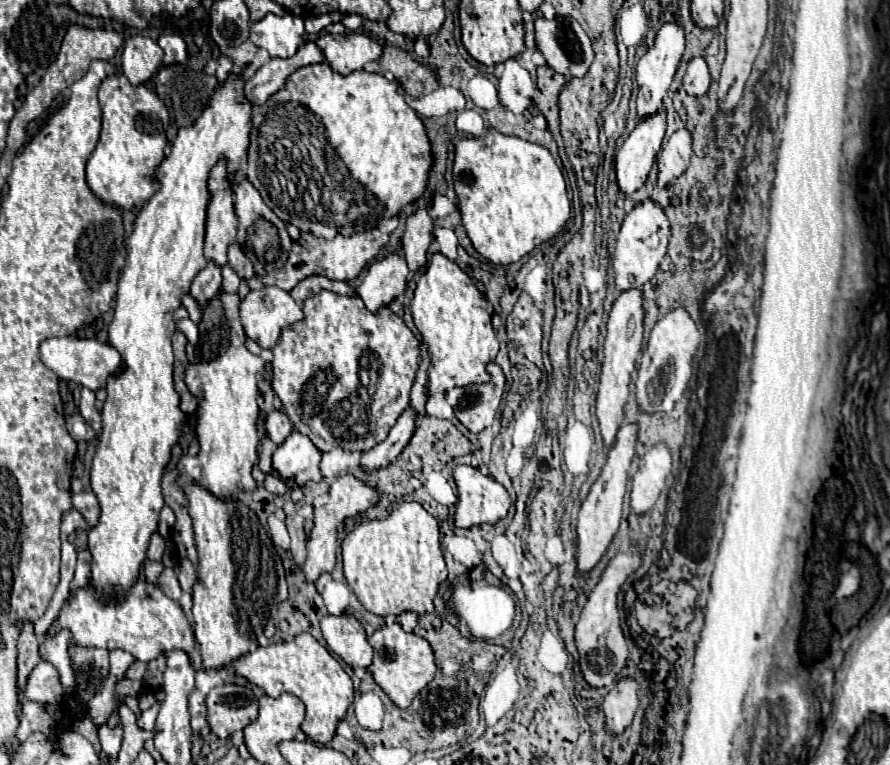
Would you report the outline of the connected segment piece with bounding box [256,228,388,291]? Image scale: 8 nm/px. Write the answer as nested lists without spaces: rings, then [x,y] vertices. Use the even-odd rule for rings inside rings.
[[[377,228],[365,230],[364,233],[354,233],[350,237],[336,235],[330,241],[324,237],[316,237],[314,233],[300,233],[300,239],[294,241],[294,245],[288,251],[288,259],[284,263],[284,269],[274,269],[270,273],[256,275],[256,279],[262,285],[276,285],[276,287],[286,289],[286,291],[296,287],[298,281],[302,281],[310,275],[322,275],[322,277],[338,279],[338,281],[352,281],[354,277],[358,277],[358,273],[366,265],[370,265],[376,259],[376,255],[380,253],[380,249],[386,243],[388,243],[388,237],[384,233],[380,233]]]

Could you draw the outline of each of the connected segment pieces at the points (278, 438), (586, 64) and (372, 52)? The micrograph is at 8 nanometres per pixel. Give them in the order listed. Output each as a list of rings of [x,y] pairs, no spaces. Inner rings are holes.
[[[270,411],[264,419],[264,431],[266,435],[272,439],[272,443],[280,445],[290,433],[292,433],[292,423],[290,419],[286,417],[286,413],[282,411]]]
[[[554,17],[554,19],[536,19],[536,47],[544,55],[548,67],[552,67],[556,73],[564,77],[584,77],[594,61],[594,51],[590,45],[588,35],[572,17]]]
[[[324,33],[316,39],[316,45],[326,57],[326,63],[340,75],[362,69],[366,63],[376,61],[382,55],[382,47],[376,39],[358,33],[330,35]]]

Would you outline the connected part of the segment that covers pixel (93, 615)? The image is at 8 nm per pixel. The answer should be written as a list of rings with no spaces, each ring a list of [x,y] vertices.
[[[144,579],[136,581],[124,603],[114,605],[110,599],[100,603],[98,593],[94,589],[80,589],[74,593],[70,601],[64,603],[60,617],[48,631],[48,635],[58,633],[60,629],[70,629],[72,641],[84,647],[98,649],[124,649],[132,653],[138,661],[150,663],[158,659],[162,653],[170,653],[174,649],[182,649],[188,657],[194,655],[196,637],[194,631],[176,601],[166,597],[158,585],[150,585]]]

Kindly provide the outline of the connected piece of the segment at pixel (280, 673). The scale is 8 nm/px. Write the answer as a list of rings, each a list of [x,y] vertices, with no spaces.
[[[300,633],[292,641],[270,643],[266,647],[256,647],[254,651],[238,657],[224,669],[234,669],[236,675],[244,677],[252,685],[262,687],[270,697],[280,693],[292,693],[306,705],[306,719],[302,731],[314,743],[328,743],[334,737],[334,727],[344,719],[346,709],[354,699],[352,679],[340,667],[340,663],[322,647],[310,633]]]

